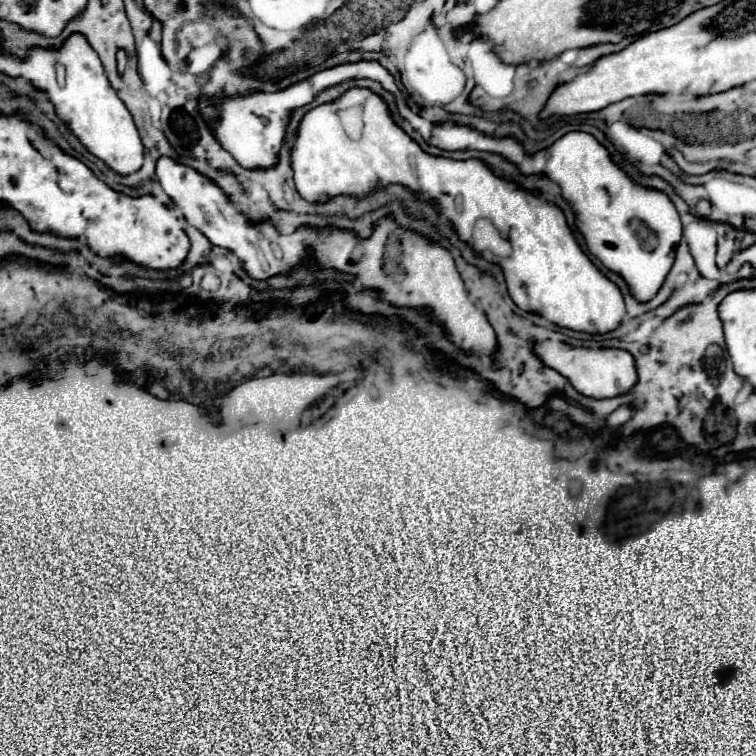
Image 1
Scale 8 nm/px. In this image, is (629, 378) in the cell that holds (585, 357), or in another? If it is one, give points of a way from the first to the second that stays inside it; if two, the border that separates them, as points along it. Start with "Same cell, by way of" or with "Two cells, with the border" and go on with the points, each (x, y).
Same cell, by way of (607, 368)

